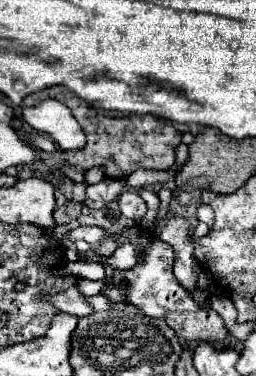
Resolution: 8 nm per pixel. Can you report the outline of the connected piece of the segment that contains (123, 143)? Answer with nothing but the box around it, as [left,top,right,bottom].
[24,85,180,177]

